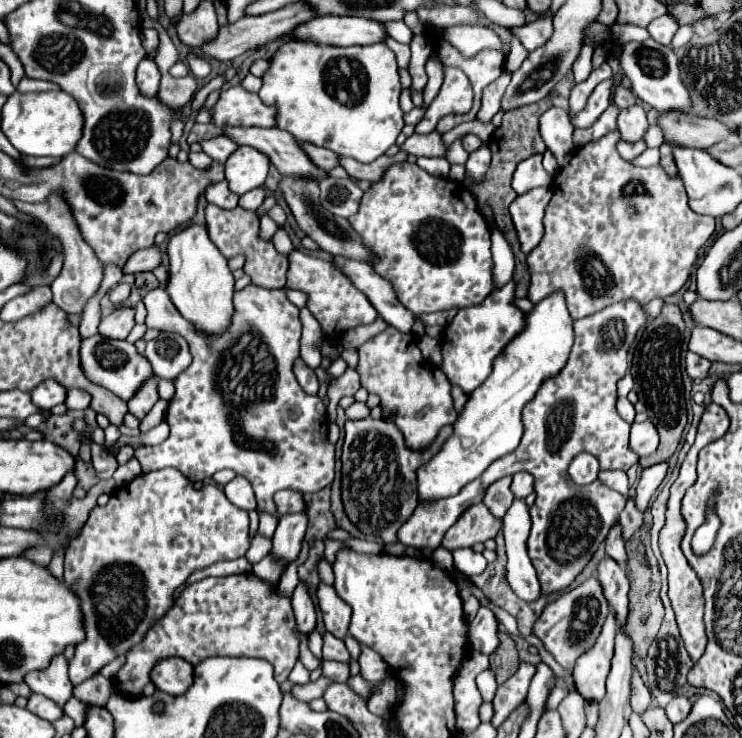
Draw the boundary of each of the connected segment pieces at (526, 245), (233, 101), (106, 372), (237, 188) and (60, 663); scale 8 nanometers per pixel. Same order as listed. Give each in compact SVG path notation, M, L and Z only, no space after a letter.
M534 188L523 196L517 196L511 204L513 224L525 254L529 254L543 238L543 214L552 195L550 188Z
M235 86L235 88L221 92L219 102L213 106L213 122L219 128L227 124L231 126L275 126L275 110L271 110L271 106L263 106L263 102L259 102L259 94L253 94L245 90L243 86Z
M101 334L81 342L81 366L91 382L111 390L125 402L135 396L135 390L139 390L143 382L153 378L151 362L147 362L147 358L141 356L133 344L125 340L107 340Z
M239 146L225 162L225 178L229 182L229 190L239 196L263 186L267 172L269 158L251 146Z
M55 656L51 660L51 666L43 672L29 672L25 676L25 684L31 688L31 692L51 698L57 706L61 706L61 710L73 696L73 684L67 676L65 656Z

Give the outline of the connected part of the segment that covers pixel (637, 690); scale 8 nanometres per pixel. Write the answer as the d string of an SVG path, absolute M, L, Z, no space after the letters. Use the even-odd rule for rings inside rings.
M635 670L633 678L631 678L631 708L633 708L633 712L643 714L649 708L649 702L651 702L651 694L649 694L647 686L643 684L639 672Z

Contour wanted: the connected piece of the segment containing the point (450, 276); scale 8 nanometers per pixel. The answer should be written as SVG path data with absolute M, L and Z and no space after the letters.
M397 162L397 164L391 164L389 170L385 170L383 174L383 180L377 180L371 184L371 188L363 194L363 200L361 200L361 208L355 216L349 218L351 226L355 228L355 232L361 236L363 244L367 244L367 248L371 250L371 262L373 262L373 270L385 278L387 282L391 282L399 302L409 308L413 314L423 314L423 312L441 312L441 310L461 310L461 308L469 308L469 306L477 306L481 304L495 288L495 282L493 282L493 258L491 258L491 230L489 230L489 224L485 220L485 216L481 214L479 206L475 204L475 198L473 194L461 184L461 182L455 182L455 180L449 180L449 178L439 178L439 176L431 176L429 172L421 170L417 164L411 164L411 162Z

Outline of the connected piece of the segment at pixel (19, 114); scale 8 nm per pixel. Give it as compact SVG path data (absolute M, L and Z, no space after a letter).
M15 90L3 106L1 130L21 154L63 158L75 150L83 134L83 112L75 98L63 90L33 94L21 94Z

